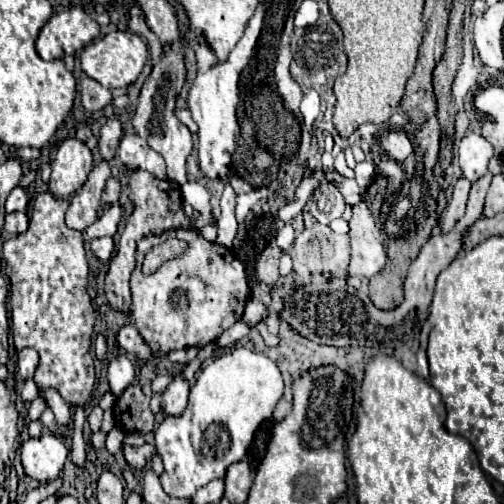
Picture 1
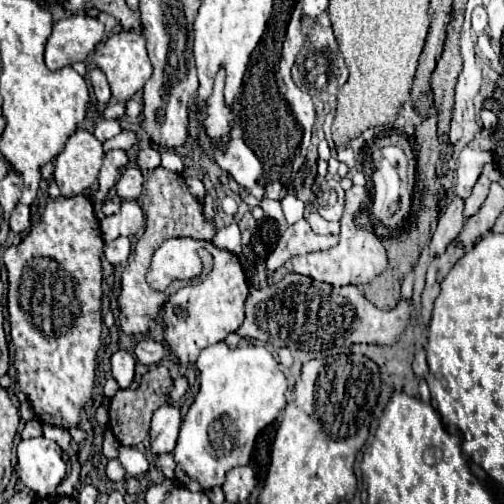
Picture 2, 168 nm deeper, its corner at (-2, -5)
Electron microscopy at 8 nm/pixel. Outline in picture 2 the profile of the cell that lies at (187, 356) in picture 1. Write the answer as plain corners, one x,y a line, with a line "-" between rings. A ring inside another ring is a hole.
216,343
206,347
194,365
200,373
200,391
182,421
178,443
172,451
172,457
176,461
176,471
194,479
202,491
210,491
212,487
224,483
224,473
228,469
248,465
256,435
260,433
260,429
270,425
286,407
284,393
288,389
288,383
276,359
266,347
228,349
226,343

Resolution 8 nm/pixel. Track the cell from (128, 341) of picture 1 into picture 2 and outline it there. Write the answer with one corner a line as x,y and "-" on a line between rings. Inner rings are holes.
142,337
142,339
136,339
132,353
142,365
156,365
164,357
164,345
154,339

